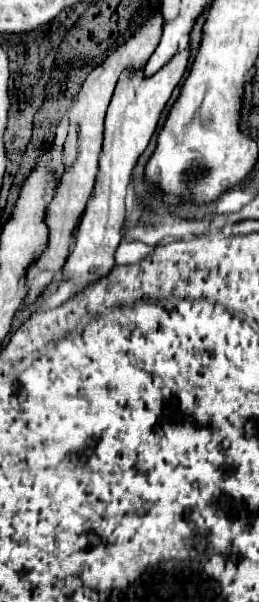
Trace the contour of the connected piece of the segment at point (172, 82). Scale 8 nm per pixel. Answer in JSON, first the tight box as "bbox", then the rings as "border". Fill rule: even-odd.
{"bbox":[64,45,190,291],"border":[[[190,45],[178,51],[176,57],[172,57],[158,73],[146,77],[142,69],[134,69],[134,73],[126,73],[126,77],[118,81],[118,89],[114,91],[114,97],[106,113],[104,149],[102,149],[104,155],[100,157],[94,195],[92,201],[86,205],[86,211],[78,225],[74,249],[70,251],[64,265],[64,279],[72,279],[76,283],[76,291],[82,291],[88,283],[104,277],[114,267],[114,253],[118,243],[122,241],[122,225],[126,215],[124,197],[126,197],[126,187],[130,183],[130,173],[140,153],[148,147],[148,141],[156,131],[160,113],[188,67],[188,59],[190,59]],[[92,267],[96,267],[94,275],[90,275]]]}

